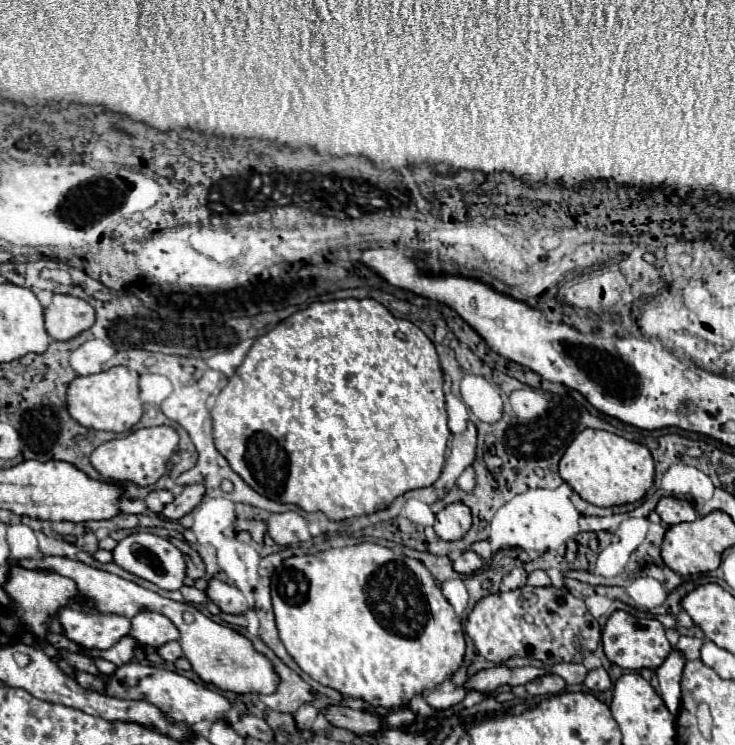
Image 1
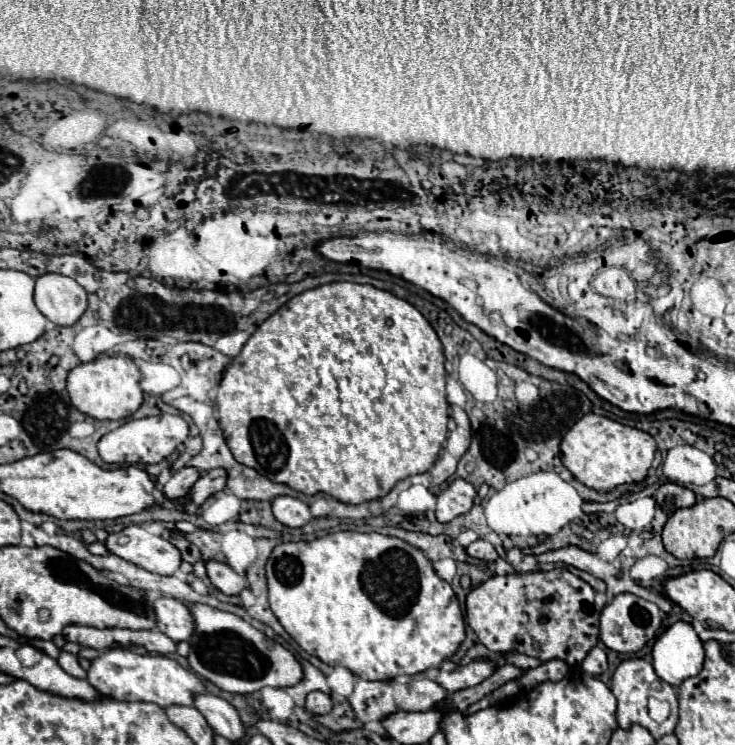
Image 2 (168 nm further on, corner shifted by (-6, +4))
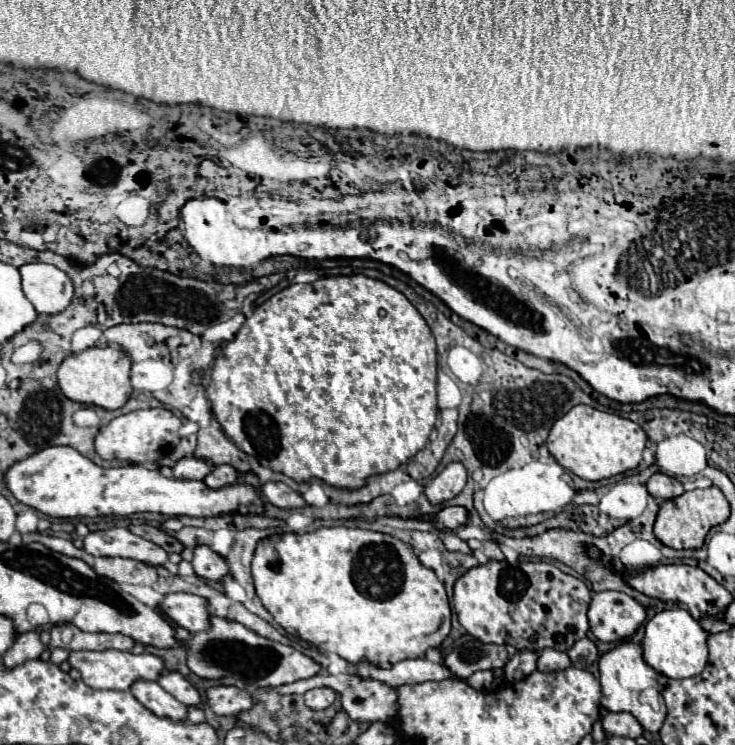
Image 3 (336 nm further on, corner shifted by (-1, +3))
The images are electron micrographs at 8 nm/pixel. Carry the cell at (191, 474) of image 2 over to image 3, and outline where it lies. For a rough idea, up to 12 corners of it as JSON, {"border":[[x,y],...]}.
{"border":[[194,455],[172,467],[174,479],[204,479],[212,467]]}

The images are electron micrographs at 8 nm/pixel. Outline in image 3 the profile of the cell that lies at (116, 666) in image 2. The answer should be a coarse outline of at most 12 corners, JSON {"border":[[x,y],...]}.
{"border":[[72,651],[92,689],[158,681],[164,659],[130,651]]}

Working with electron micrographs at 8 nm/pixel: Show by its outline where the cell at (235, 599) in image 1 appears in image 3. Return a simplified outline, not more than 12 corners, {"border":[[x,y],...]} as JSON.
{"border":[[210,547],[194,551],[198,577],[224,581],[230,575],[226,559]]}

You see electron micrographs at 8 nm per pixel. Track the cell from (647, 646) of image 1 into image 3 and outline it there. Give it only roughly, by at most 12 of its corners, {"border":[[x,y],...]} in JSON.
{"border":[[626,593],[592,597],[590,631],[602,643],[630,639],[646,609]]}

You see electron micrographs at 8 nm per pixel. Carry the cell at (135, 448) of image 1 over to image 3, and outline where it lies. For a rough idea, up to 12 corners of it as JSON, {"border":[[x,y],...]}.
{"border":[[168,409],[112,419],[102,459],[146,463],[172,449],[182,421]]}

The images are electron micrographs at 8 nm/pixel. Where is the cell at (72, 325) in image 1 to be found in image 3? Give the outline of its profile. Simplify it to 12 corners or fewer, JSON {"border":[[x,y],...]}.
{"border":[[48,263],[20,267],[22,291],[38,313],[58,315],[74,285]]}

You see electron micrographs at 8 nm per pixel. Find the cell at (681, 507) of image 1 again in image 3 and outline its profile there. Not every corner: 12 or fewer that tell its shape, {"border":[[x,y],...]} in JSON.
{"border":[[664,473],[648,479],[646,489],[654,499],[674,499],[684,493],[678,479]]}

